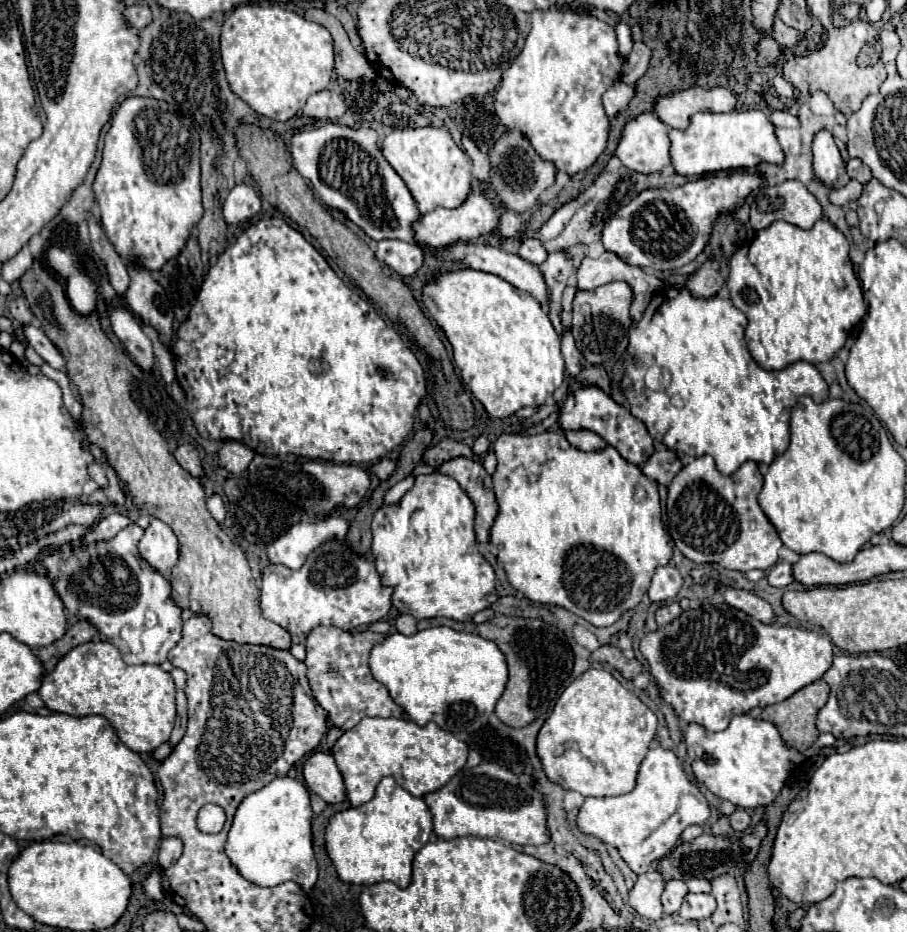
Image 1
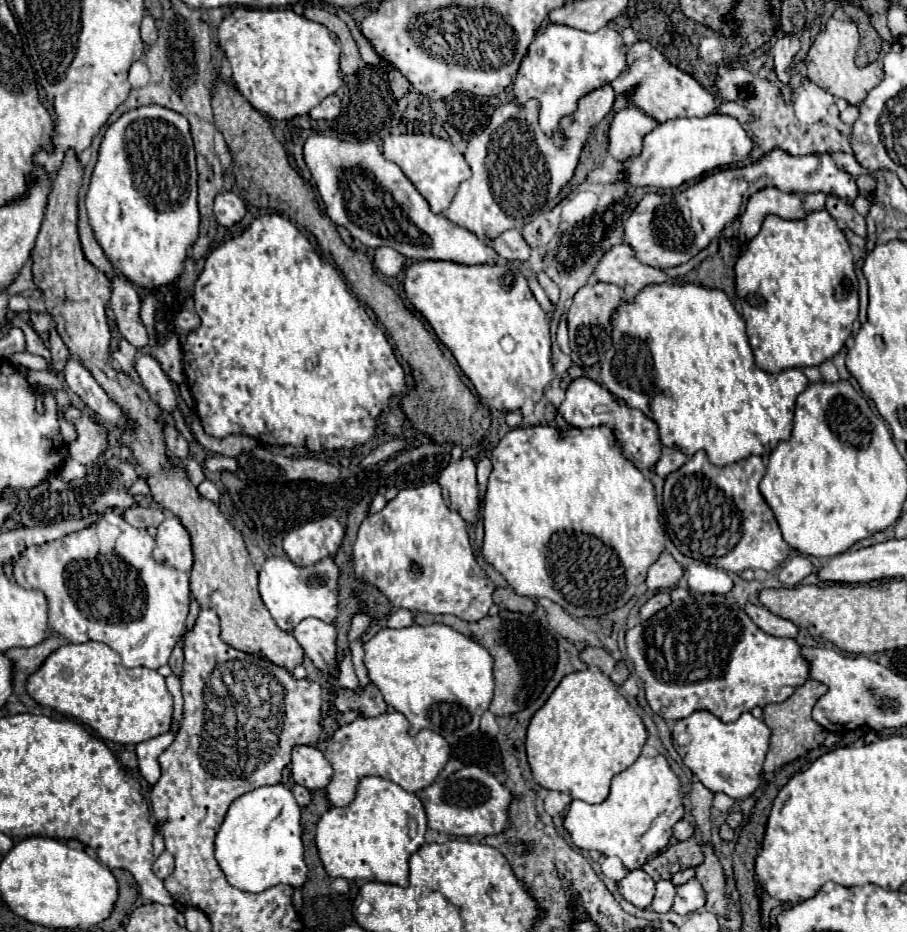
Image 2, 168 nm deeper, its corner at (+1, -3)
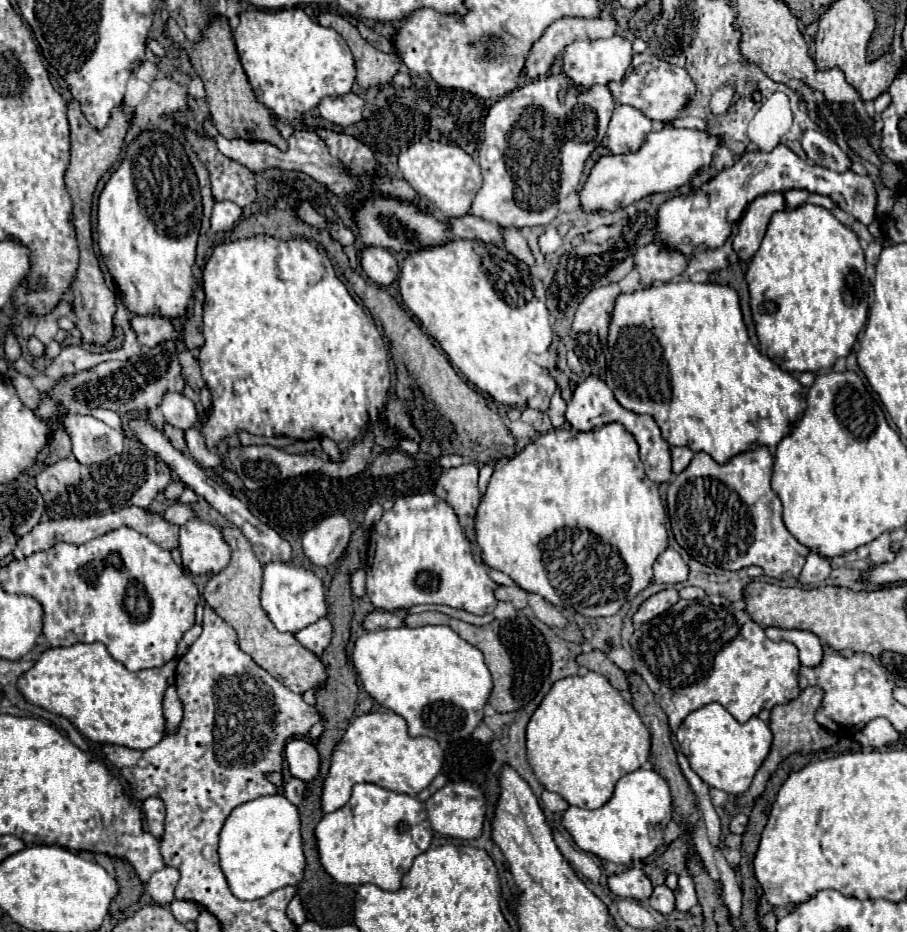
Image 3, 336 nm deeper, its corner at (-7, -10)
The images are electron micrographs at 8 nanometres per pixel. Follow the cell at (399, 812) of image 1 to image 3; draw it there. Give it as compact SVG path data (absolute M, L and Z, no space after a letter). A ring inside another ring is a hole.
M356 784L352 798L336 812L326 814L316 830L318 854L324 870L340 884L376 884L382 890L400 890L412 860L426 852L432 826L424 802L376 784Z

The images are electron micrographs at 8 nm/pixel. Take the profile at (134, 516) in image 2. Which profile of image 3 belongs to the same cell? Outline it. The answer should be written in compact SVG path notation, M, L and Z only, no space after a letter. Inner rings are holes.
M176 502L176 504L170 504L170 506L162 512L162 516L164 516L164 520L168 520L170 524L182 526L182 524L186 524L186 522L194 516L194 512L192 512L188 506Z

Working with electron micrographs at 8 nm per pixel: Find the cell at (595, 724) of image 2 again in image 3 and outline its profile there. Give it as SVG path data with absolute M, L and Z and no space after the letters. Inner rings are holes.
M586 672L584 676L568 676L558 680L546 694L542 704L536 708L534 716L526 728L526 754L530 768L538 782L560 794L568 804L578 808L600 808L614 792L616 782L628 772L638 770L650 756L650 732L634 706L622 698L622 694L596 672Z

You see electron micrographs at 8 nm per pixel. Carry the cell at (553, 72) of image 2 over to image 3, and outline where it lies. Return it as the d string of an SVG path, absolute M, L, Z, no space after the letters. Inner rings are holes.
M612 36L606 40L576 40L568 44L562 52L562 74L570 80L568 86L560 90L560 102L564 102L564 96L570 88L582 88L588 90L594 84L608 84L624 78L624 72L630 68L632 62L632 44L622 36Z

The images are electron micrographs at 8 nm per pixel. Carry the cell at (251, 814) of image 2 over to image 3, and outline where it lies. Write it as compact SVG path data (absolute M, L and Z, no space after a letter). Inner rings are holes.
M282 794L260 796L236 806L220 832L218 854L228 886L240 900L258 900L278 888L296 886L306 868L298 808Z

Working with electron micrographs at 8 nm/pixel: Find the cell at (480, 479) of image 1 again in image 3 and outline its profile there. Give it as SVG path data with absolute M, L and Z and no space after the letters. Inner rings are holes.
M462 464L458 468L442 472L442 476L436 482L434 494L446 500L458 516L474 518L482 496L478 490L478 466Z

